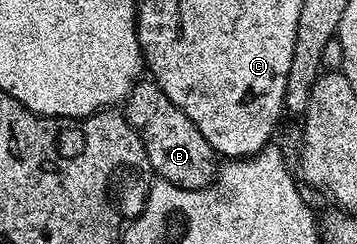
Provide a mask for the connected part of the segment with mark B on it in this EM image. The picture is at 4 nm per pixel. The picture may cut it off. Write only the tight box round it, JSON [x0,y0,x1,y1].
[123,79,219,189]

